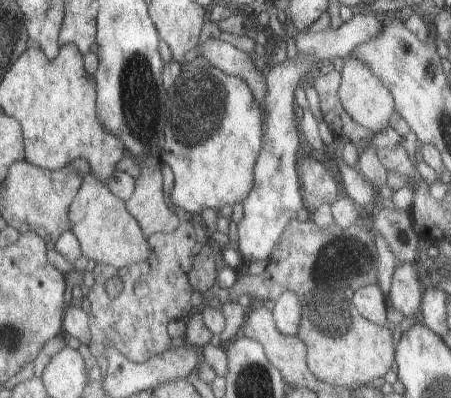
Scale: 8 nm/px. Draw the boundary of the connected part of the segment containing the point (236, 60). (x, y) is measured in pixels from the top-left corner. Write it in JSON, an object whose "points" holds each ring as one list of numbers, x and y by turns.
{"points":[[209,37,197,45,197,57,203,57,205,61,209,61,211,67,227,75,241,77,249,85,259,109,263,109,263,99,267,93,267,71,265,67,257,65,251,53,243,53,241,49,223,43,217,37]]}

